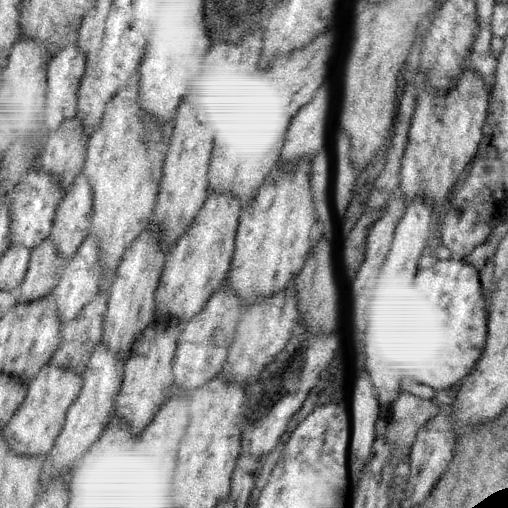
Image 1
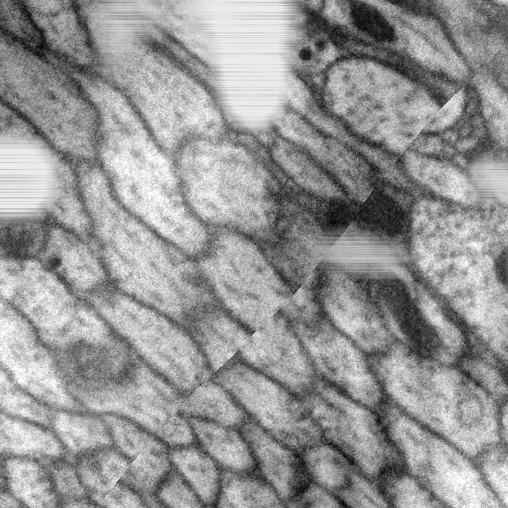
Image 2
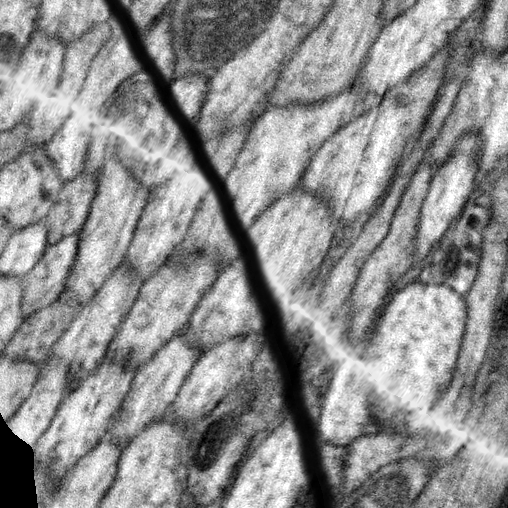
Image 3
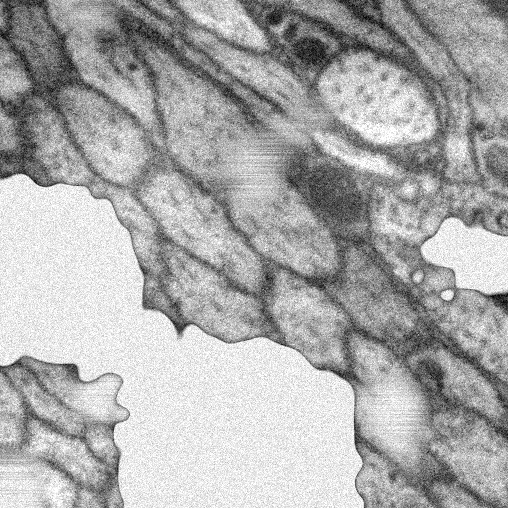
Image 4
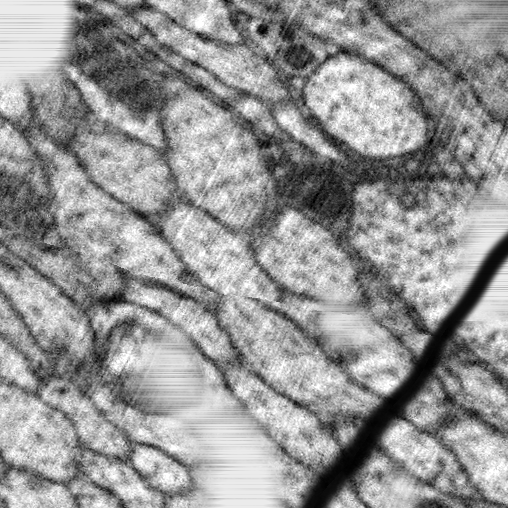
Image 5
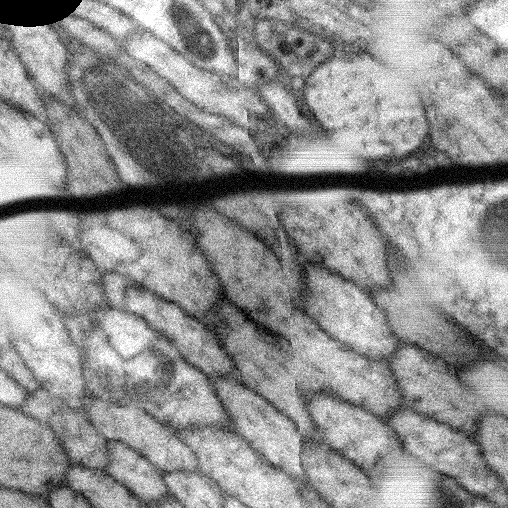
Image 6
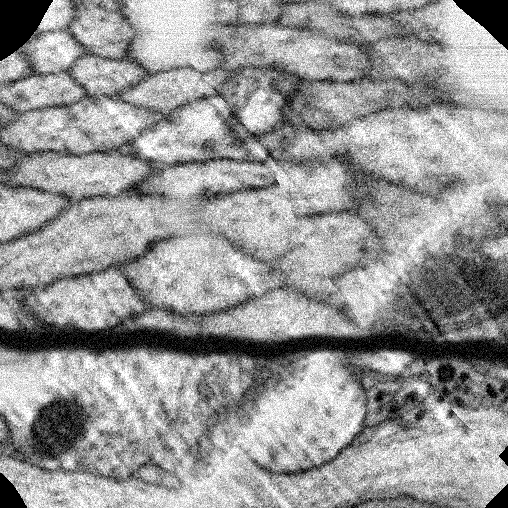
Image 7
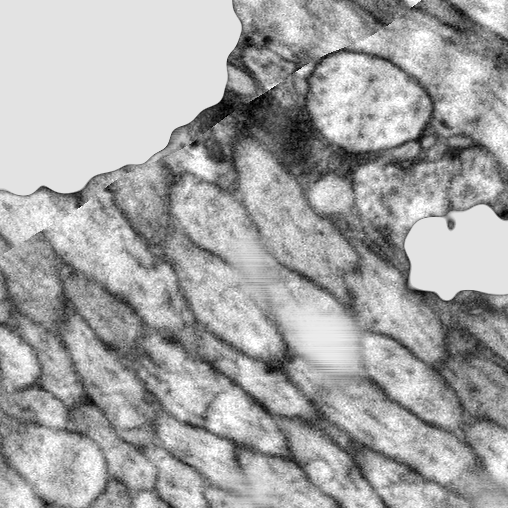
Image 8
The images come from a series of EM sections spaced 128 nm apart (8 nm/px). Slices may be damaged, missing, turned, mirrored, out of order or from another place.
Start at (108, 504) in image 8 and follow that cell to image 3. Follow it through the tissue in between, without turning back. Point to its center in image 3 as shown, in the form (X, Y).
(6, 111)

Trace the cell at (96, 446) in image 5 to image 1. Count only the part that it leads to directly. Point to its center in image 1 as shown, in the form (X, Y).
(66, 72)

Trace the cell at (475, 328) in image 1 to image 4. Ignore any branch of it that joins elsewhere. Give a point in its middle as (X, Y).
(370, 95)

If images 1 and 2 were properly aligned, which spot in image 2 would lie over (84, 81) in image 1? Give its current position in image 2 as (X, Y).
(9, 366)

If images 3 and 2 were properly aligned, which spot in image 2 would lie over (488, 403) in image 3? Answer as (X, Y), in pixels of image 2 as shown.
(448, 60)

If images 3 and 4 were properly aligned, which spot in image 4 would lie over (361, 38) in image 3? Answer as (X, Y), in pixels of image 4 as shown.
(74, 80)

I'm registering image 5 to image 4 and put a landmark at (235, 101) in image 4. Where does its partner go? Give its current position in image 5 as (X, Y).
(228, 107)

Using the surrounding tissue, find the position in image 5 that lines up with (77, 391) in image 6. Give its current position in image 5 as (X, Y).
(108, 395)

